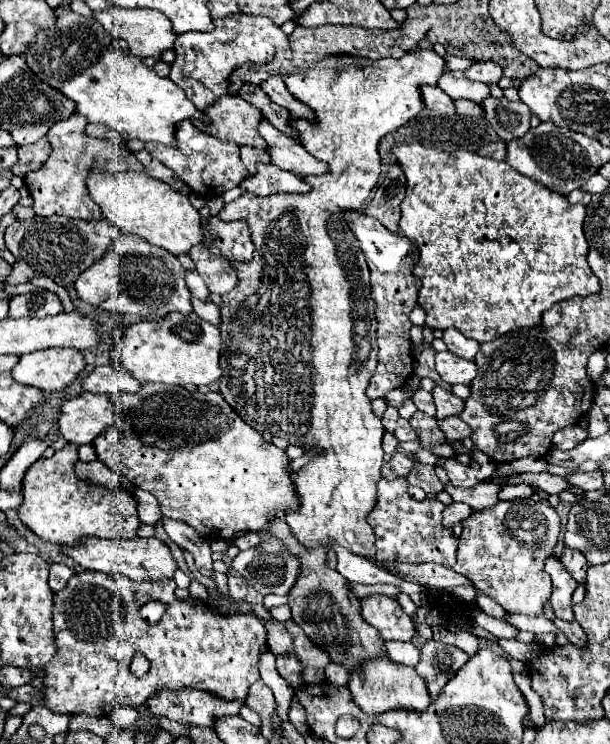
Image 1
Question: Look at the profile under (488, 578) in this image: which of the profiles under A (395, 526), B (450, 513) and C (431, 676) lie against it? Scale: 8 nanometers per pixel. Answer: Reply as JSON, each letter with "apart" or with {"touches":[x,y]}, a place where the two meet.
{"A":{"touches":[456,553]},"B":{"touches":[467,516]},"C":"apart"}

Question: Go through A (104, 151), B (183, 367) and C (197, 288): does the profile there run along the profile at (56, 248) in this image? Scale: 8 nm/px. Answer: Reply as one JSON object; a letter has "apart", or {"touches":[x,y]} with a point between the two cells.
{"A":{"touches":[69,217]},"B":"apart","C":"apart"}

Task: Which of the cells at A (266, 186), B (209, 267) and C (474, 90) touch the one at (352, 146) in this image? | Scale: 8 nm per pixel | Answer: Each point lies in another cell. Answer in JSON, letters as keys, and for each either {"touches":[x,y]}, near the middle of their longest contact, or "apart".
{"A":{"touches":[282,191]},"B":{"touches":[237,279]},"C":{"touches":[439,77]}}

